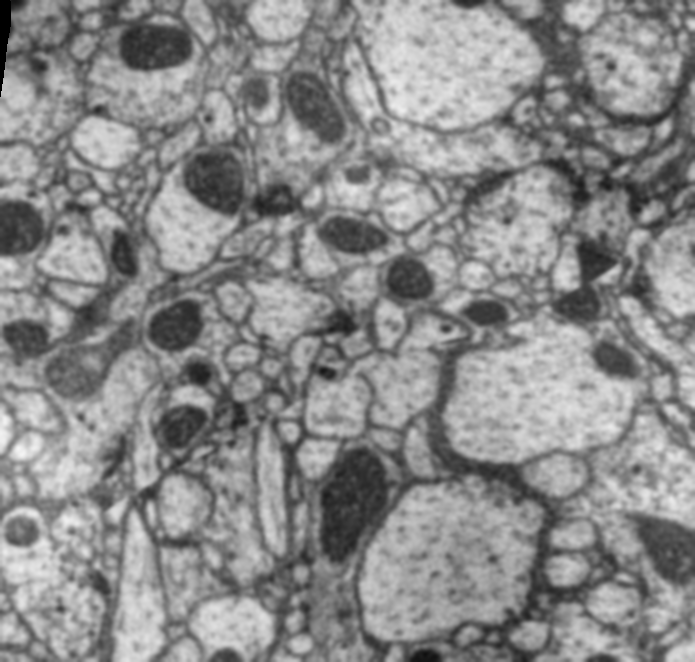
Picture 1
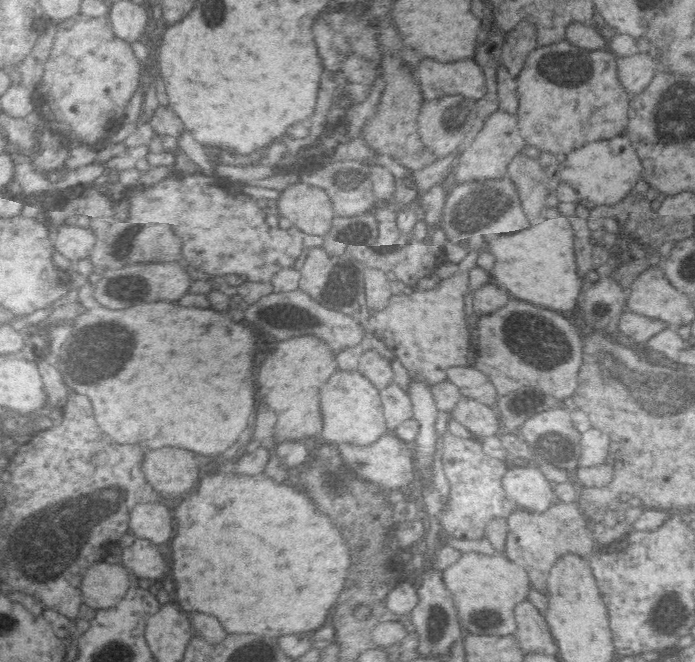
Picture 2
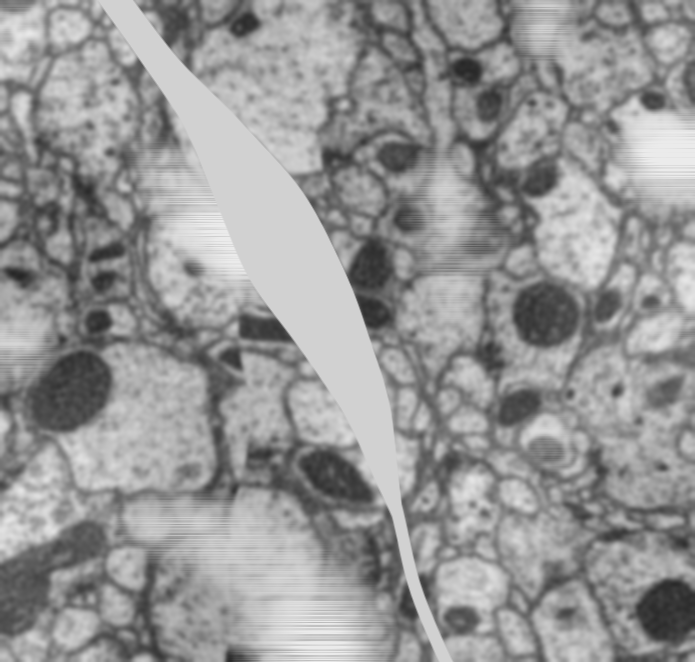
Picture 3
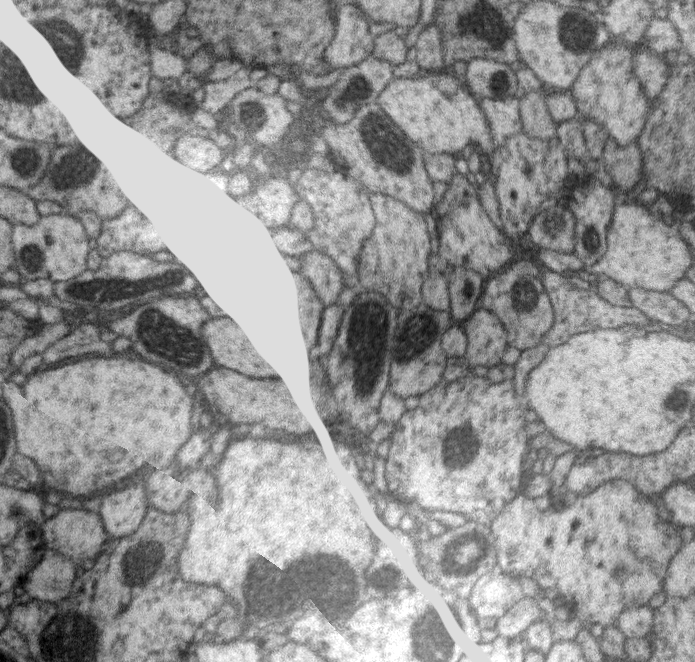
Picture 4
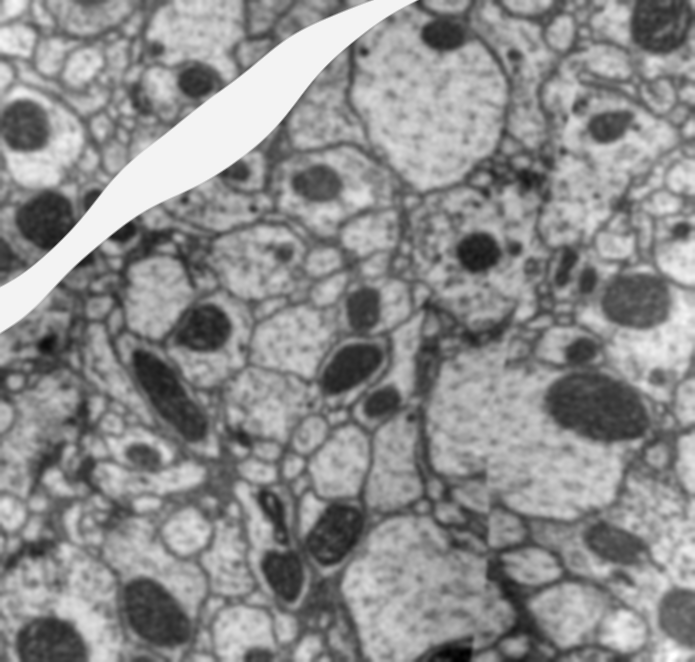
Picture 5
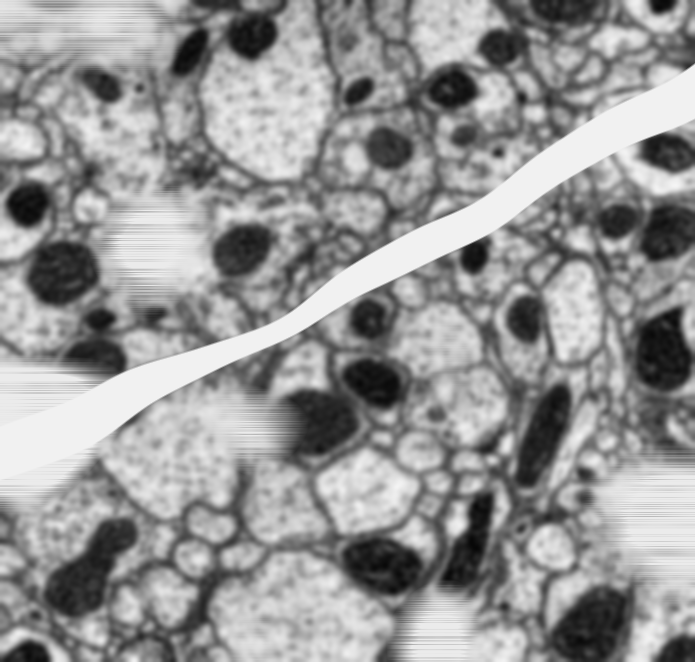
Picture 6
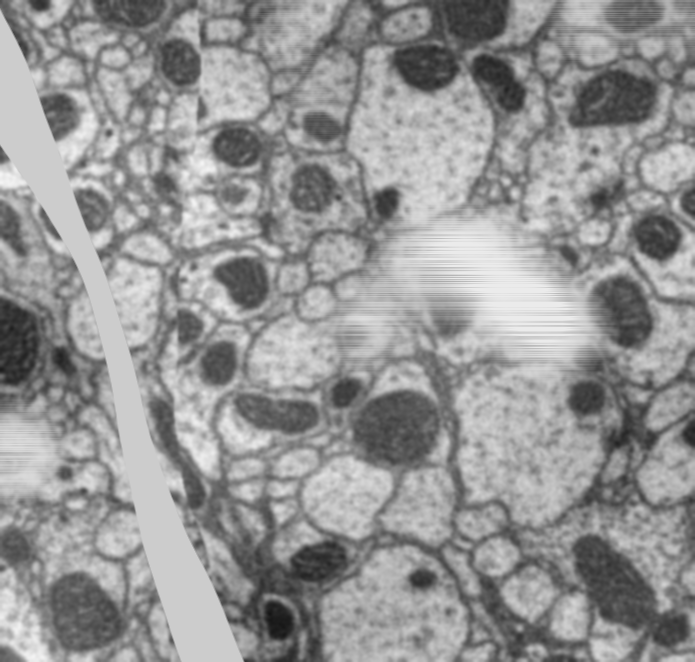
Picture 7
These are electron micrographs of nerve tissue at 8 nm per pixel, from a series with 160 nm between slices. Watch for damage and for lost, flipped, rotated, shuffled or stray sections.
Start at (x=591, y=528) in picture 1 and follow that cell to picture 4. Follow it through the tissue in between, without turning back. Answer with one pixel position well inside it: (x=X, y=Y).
(x=124, y=509)

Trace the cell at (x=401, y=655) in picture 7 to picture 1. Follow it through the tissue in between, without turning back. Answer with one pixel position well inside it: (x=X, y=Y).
(x=452, y=555)

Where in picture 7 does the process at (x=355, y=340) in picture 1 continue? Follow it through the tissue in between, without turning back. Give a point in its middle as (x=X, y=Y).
(x=296, y=463)

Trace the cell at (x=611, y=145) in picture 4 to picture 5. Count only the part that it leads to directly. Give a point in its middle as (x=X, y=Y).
(x=118, y=53)

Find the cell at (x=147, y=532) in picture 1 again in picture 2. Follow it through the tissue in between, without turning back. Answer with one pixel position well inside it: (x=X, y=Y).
(x=577, y=616)

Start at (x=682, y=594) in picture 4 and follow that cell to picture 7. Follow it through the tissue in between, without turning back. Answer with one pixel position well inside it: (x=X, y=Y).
(x=591, y=49)

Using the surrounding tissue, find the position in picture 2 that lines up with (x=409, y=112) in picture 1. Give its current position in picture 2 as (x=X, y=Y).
(x=266, y=115)

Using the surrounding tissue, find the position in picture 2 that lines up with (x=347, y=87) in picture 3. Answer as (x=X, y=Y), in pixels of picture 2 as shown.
(x=316, y=118)

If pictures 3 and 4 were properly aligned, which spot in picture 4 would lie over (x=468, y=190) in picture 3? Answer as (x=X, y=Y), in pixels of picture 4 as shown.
(x=499, y=242)

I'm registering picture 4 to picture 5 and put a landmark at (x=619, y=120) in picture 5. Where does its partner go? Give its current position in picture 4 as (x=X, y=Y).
(x=620, y=573)

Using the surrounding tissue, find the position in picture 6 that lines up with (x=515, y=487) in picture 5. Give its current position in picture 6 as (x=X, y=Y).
(x=170, y=478)

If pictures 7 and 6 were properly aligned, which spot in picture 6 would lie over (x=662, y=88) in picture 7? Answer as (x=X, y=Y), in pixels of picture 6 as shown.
(x=43, y=67)

